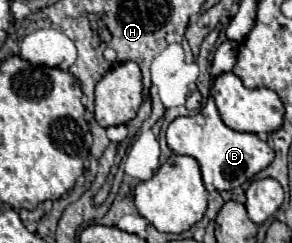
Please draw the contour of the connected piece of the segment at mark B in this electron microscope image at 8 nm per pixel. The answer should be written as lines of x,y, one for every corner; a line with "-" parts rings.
212,96
196,115
176,117
168,125
166,141
168,141
168,147
172,149
172,153
194,157
200,165
204,183
214,187
216,191
230,191
230,189
240,187
242,183
250,181
256,173
266,169
274,159
274,151
258,135
238,133
224,125

